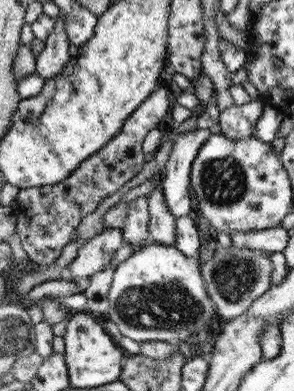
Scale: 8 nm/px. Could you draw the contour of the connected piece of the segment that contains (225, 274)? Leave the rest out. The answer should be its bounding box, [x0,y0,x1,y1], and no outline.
[200,244,274,322]

